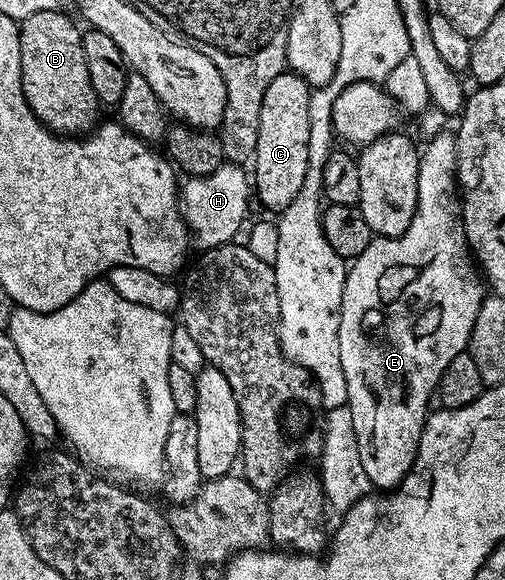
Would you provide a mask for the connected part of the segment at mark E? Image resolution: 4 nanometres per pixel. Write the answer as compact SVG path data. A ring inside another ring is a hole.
M439 132L422 149L419 157L419 173L417 174L417 210L413 214L413 222L409 222L409 230L400 236L375 236L365 246L360 256L350 261L345 278L345 290L341 294L341 322L339 323L339 349L341 350L341 370L345 370L345 382L348 383L348 398L346 405L353 414L354 433L360 450L361 463L365 466L365 473L369 476L372 489L394 490L411 472L415 455L421 442L423 427L433 404L433 397L439 387L441 374L445 374L445 366L457 358L457 354L468 351L470 336L473 334L474 324L477 322L478 311L481 310L485 299L485 284L477 271L476 261L473 259L471 247L467 244L467 235L463 225L463 210L461 207L461 193L457 183L457 146L456 137L447 132Z

